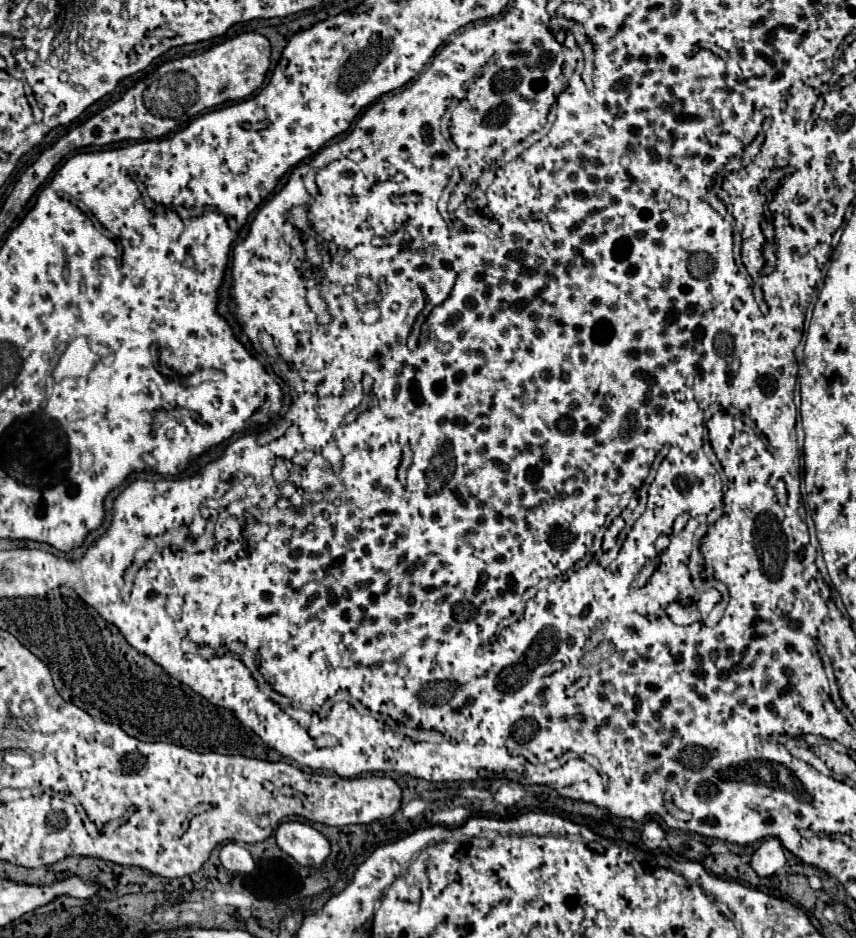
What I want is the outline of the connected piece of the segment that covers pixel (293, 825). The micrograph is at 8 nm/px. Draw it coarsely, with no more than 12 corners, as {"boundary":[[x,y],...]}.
{"boundary":[[282,823],[276,843],[300,865],[322,865],[330,841],[312,825]]}

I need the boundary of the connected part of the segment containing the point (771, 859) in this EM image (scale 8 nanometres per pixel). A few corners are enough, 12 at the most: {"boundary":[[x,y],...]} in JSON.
{"boundary":[[766,839],[752,855],[752,869],[774,875],[786,857],[778,839]]}

